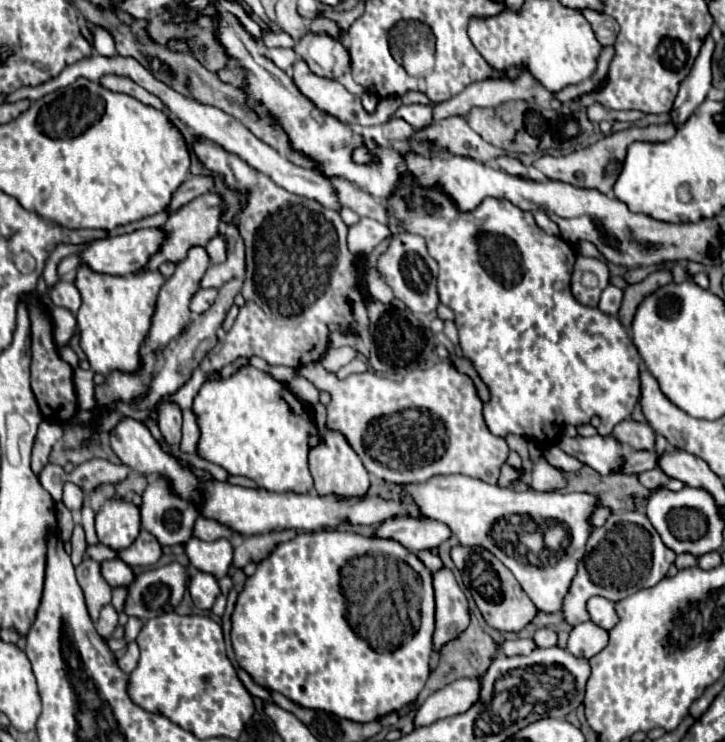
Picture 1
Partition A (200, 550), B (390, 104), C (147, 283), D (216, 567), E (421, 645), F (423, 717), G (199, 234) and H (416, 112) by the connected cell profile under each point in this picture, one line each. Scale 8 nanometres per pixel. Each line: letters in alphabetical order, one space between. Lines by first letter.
A D
B
C
E
F
G
H

